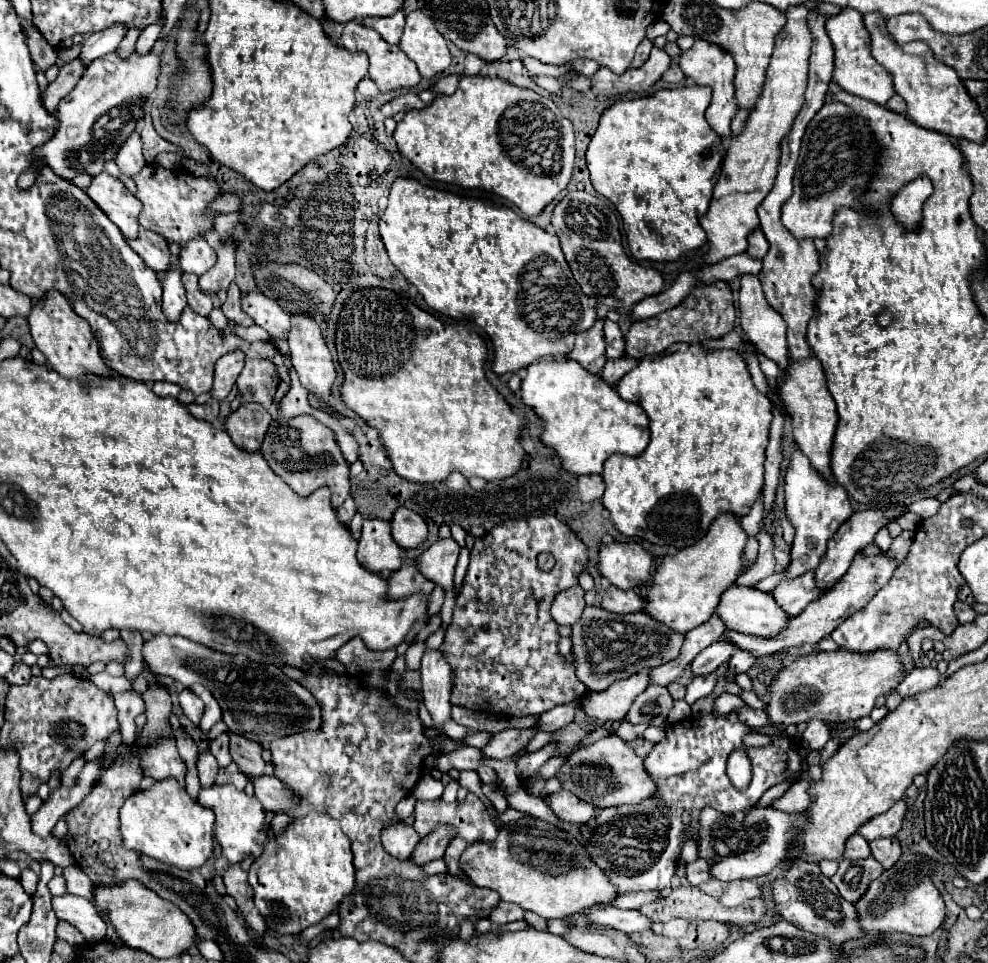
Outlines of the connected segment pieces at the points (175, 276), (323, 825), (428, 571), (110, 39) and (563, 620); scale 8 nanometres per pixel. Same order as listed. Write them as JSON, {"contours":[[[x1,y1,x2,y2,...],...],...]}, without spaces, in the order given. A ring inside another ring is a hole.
{"contours":[[[170,268,170,276,160,276,160,282,162,282,162,290,164,290,164,296,162,296,162,310,164,310,164,316,172,322,180,320,184,308,188,306,186,302,186,290,180,282,180,268]],[[310,812,302,820,292,822,278,838,270,840,266,852,254,860,248,872,248,882,254,888,254,904,266,926,274,934,300,934,304,928,322,922,328,914,338,910,342,898,354,890,354,856,350,850,348,836,338,828,338,820]],[[446,538,446,540,434,542,416,560,424,576,445,590,445,601,441,608,441,629,444,632,452,622,456,598,458,598,454,588,454,568,458,562,458,554,460,554,460,546,452,538]],[[114,24,114,26,108,26,96,34,90,36,88,42,84,42,84,48,80,52,80,60,84,64,100,58,100,56,106,56,108,52,114,52,118,48,118,44,124,40,128,32,128,26,126,24]],[[576,586,576,588,568,588,566,592,560,592,554,598,552,614,554,614,554,620,558,620,558,624,574,626,580,620,584,608,586,608,584,590,580,586]]]}

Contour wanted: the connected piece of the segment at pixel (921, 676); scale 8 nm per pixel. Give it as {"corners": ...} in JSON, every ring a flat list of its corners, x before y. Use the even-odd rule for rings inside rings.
{"corners":[[926,666,926,668,914,668,898,686,896,686,896,692,902,696,902,698,908,698,908,696,914,696,914,694,920,694,920,692,926,692,930,688,934,688,940,680,940,674,936,668,932,666]]}

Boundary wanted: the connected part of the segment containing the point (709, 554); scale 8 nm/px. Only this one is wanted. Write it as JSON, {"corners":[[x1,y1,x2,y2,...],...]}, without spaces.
{"corners":[[732,512,718,516,708,534,694,546,682,548,674,556,662,558,646,598,646,612,682,634,704,624,714,614,722,592,726,592,742,574,746,540,748,534,744,532,738,516]]}

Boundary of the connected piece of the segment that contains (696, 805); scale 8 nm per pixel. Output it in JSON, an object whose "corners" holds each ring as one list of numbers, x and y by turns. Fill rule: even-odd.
{"corners":[[732,710,730,714,718,716,708,724,706,724,706,716,696,718,696,720,688,718,688,720,682,720,678,724,670,724,666,728,666,738,662,742,658,742,654,746,654,750,644,760,646,772,650,772,650,776,654,776,654,782,658,784,658,788,662,788,662,796,658,796,654,800,646,800,642,804,636,804,636,806,600,810,594,820,580,826,584,844,588,848,588,856,600,868,606,868,606,872,612,876,616,888,620,888,622,892,648,892,648,890,658,888,662,892,662,896,666,896,670,892,672,876,676,874,676,864,680,860,680,852,682,852,684,842,688,838,696,842,700,836,698,834,698,830,700,830,698,818,700,818,702,808,712,806,724,816,734,816,734,812,738,812,738,810,752,808,758,802,758,798,770,786,778,784,778,778,792,780,794,776,798,776,798,772,802,770,802,754,800,754,798,746,788,736,770,736,772,742,768,746,760,746,760,748,744,746,744,736,748,736,752,732,754,730,738,718,736,710],[736,748,744,748,746,756,752,762,752,776,754,778,752,778,750,786,746,788,746,792,738,792,726,776,726,750,736,750],[790,754,792,754,792,766,796,766,796,774,790,770],[682,812,690,812,690,816,692,816,690,830,686,830,686,826,682,822]]}

